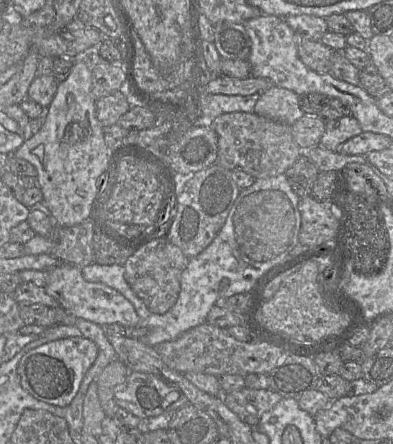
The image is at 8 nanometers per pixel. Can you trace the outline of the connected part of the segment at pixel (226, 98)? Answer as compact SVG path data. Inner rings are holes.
M201 93L199 121L196 123L211 123L217 116L226 113L252 113L260 96L258 93L250 96Z

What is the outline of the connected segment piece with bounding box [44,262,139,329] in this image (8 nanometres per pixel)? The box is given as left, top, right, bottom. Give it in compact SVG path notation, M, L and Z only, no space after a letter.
M61 262L49 269L44 289L67 312L101 327L121 324L132 329L138 324L139 317L130 301L104 283L86 281L82 276L81 268L72 264Z

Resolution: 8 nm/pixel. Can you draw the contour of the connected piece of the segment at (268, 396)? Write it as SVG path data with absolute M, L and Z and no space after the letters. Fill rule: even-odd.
M249 389L223 393L224 404L250 427L258 427L262 415L272 409L282 397L271 389Z

